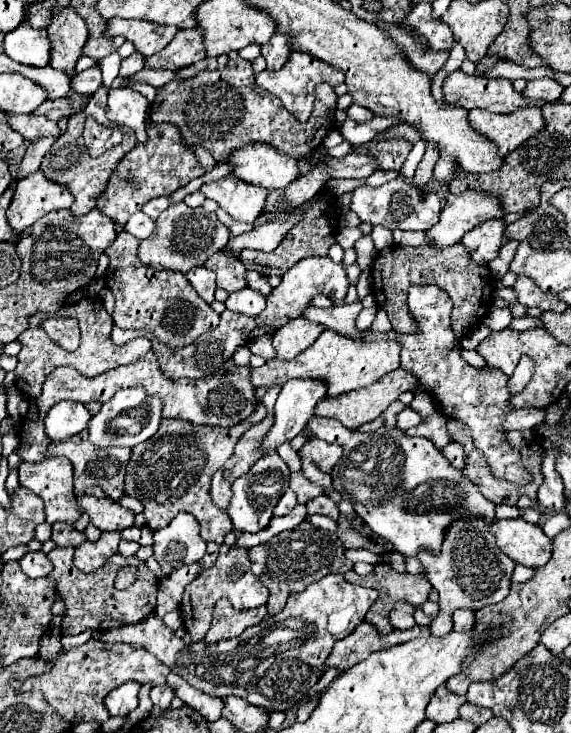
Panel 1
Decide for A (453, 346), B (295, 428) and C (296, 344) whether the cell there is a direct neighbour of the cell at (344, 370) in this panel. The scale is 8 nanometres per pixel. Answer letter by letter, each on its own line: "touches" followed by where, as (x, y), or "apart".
A: touches (389, 339)
B: touches (306, 378)
C: touches (301, 351)

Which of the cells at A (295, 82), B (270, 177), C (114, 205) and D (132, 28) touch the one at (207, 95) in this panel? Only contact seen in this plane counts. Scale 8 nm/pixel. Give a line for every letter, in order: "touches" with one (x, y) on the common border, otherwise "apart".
A: touches (284, 106)
B: touches (265, 144)
C: touches (168, 123)
D: apart

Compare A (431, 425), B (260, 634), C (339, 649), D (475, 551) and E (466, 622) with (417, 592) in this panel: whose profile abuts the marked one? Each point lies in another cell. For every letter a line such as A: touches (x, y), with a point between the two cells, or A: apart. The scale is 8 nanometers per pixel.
A: apart
B: touches (363, 587)
C: touches (372, 623)
D: touches (428, 580)
E: apart

